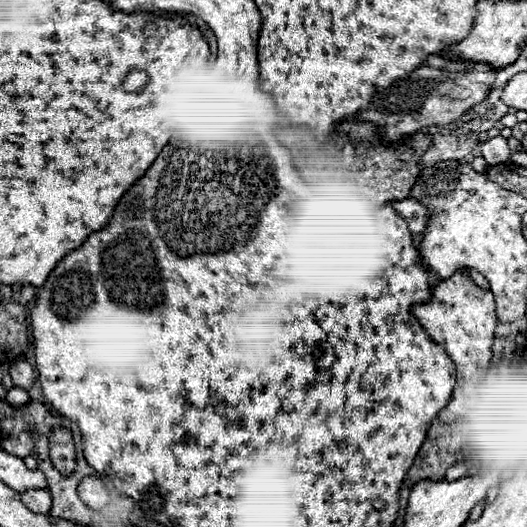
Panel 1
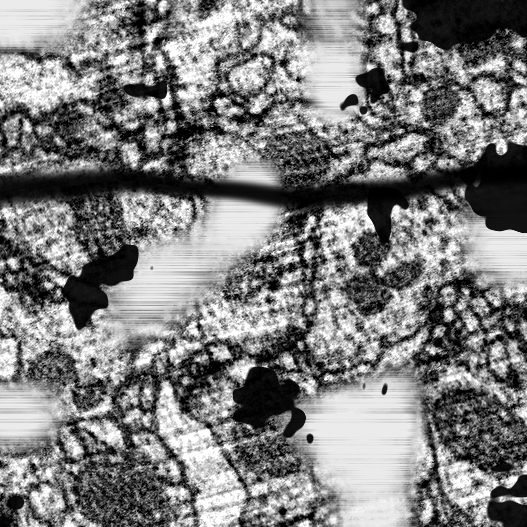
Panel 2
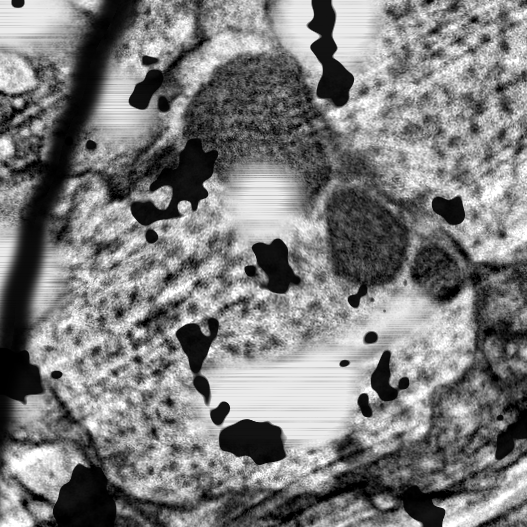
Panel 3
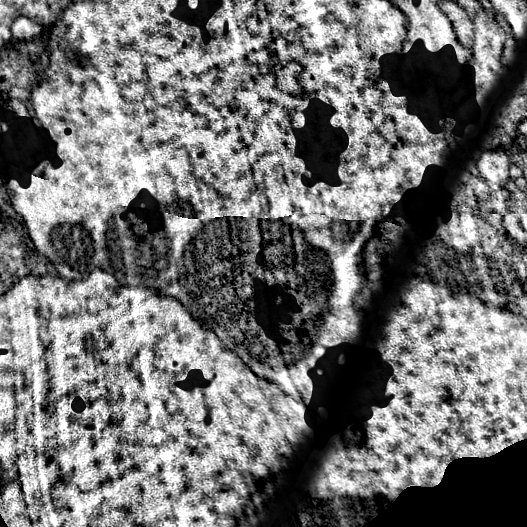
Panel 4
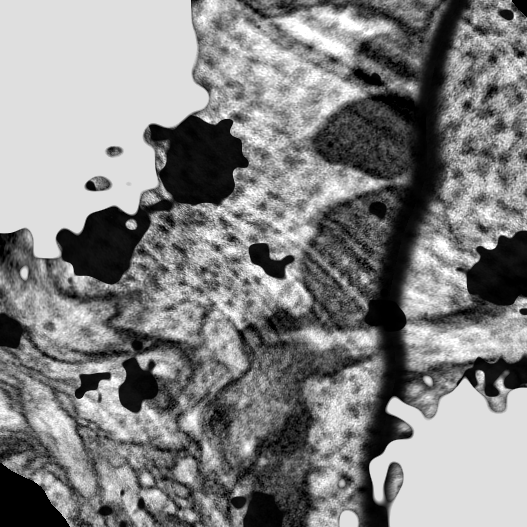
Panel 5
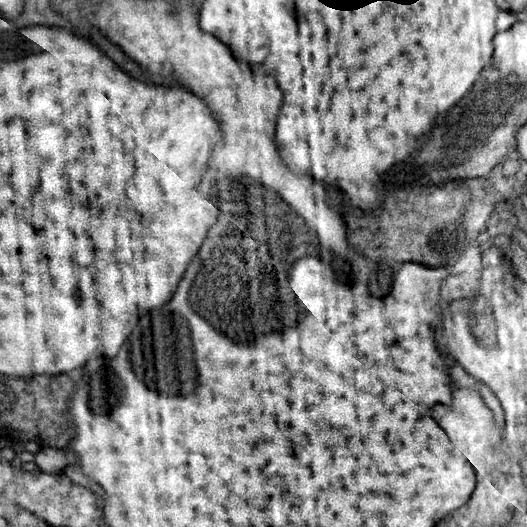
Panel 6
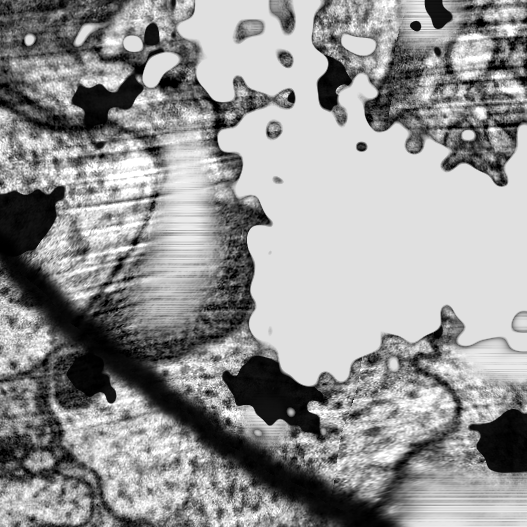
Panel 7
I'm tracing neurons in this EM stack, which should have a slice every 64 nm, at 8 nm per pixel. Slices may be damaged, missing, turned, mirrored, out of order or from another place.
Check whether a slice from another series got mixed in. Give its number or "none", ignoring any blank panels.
2

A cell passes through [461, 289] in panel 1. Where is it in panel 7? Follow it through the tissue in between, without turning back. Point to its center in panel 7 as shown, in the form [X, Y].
[471, 466]

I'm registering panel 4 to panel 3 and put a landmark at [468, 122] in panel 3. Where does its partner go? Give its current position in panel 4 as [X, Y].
[101, 387]

